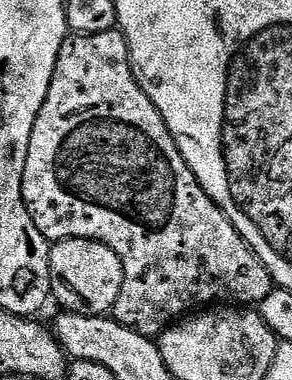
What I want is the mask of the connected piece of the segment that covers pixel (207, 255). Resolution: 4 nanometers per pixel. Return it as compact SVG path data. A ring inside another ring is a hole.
M92 32L90 34L68 35L67 41L61 46L59 57L55 63L55 73L51 79L49 92L45 94L45 100L33 122L33 130L29 142L25 145L27 157L23 166L23 194L29 214L33 222L45 234L48 240L67 240L70 236L81 236L87 240L100 240L109 245L121 258L123 267L123 285L113 309L114 319L127 327L134 327L135 331L143 336L158 337L165 326L170 325L176 318L190 313L195 303L199 306L211 306L216 302L234 302L239 306L259 306L264 298L273 290L273 281L269 270L255 257L255 251L241 238L241 234L231 225L229 218L222 208L218 208L211 201L206 190L199 185L199 179L193 174L193 170L185 162L185 158L179 152L171 131L162 120L161 126L153 128L153 116L158 111L153 106L151 99L141 90L141 86L135 81L135 75L131 73L131 61L127 54L127 39L119 32ZM125 100L131 102L131 118L125 120Z

